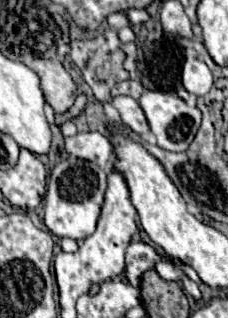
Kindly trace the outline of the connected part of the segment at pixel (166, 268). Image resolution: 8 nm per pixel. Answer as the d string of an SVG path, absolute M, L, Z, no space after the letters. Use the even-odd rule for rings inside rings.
M157 262L155 270L163 280L185 280L185 274L179 268L175 270L175 266L169 262Z

